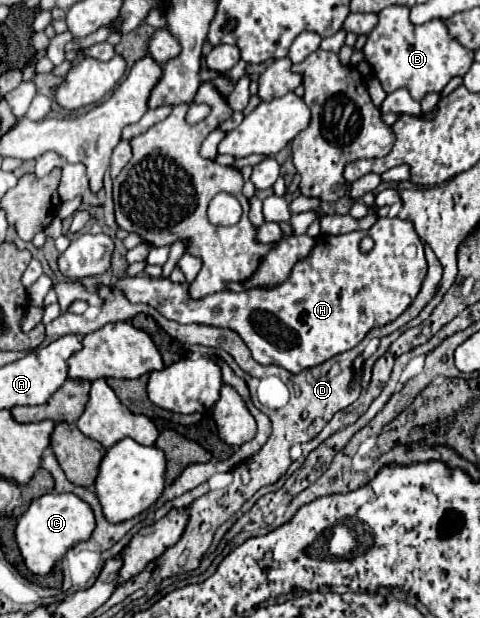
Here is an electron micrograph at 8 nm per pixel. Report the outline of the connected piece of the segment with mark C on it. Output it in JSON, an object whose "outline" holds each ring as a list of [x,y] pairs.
{"outline":[[[46,493],[30,503],[26,513],[16,523],[16,543],[22,553],[26,567],[34,575],[46,575],[58,563],[58,559],[72,549],[76,543],[90,539],[94,531],[94,513],[88,503],[84,503],[74,493]]]}

